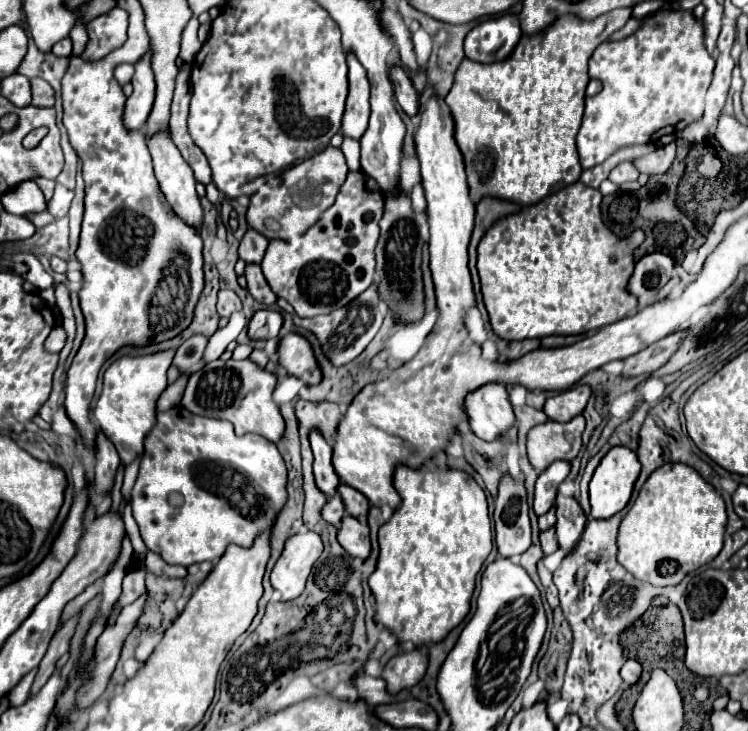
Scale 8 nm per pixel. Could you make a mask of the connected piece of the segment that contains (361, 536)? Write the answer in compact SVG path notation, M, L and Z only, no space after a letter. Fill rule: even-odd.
M352 515L342 517L342 527L338 529L338 541L352 557L366 559L370 555L370 529L366 523L358 521Z

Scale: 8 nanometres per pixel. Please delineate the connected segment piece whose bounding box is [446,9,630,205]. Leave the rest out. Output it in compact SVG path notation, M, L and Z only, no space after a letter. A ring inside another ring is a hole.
M630 9L604 13L596 19L580 19L578 15L558 15L556 21L536 35L522 35L516 49L504 61L478 63L462 59L454 85L446 95L456 123L456 141L464 155L470 195L478 203L480 195L500 195L522 205L532 205L546 195L564 189L580 179L576 133L584 113L584 91L590 81L588 59L594 49L614 31L622 29L630 19Z

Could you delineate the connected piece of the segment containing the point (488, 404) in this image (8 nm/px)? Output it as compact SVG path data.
M494 383L468 395L466 411L472 431L484 441L502 437L516 423L506 387Z

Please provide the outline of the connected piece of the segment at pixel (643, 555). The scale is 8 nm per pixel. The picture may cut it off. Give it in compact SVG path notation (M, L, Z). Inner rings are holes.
M666 463L648 477L634 505L622 519L618 535L618 561L640 581L652 583L656 587L678 585L688 573L710 563L720 553L724 531L726 531L726 507L720 493L708 481L704 481L700 473L694 471L692 467L680 463ZM670 561L674 565L670 565L670 569L666 569L664 573L662 567L664 563Z

